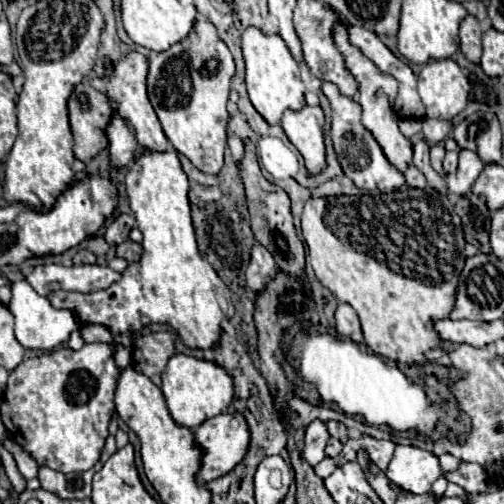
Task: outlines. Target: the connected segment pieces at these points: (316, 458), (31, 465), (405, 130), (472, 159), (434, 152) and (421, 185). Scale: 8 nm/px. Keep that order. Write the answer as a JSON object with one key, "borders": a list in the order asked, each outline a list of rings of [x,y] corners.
{"borders":[[[[315,419],[305,427],[303,457],[309,461],[309,465],[317,465],[321,459],[325,459],[327,439],[329,439],[329,431],[327,431],[323,421]]],[[[5,439],[5,443],[3,443],[3,447],[15,457],[15,461],[17,461],[17,467],[19,467],[19,471],[21,471],[21,475],[29,481],[29,479],[33,479],[33,477],[37,477],[37,471],[39,471],[39,465],[37,465],[37,461],[29,455],[29,453],[25,453],[15,441],[11,441],[11,439]]],[[[401,119],[401,121],[399,121],[399,129],[401,129],[401,133],[403,133],[405,137],[411,139],[415,133],[421,131],[421,121],[419,121],[419,119]]],[[[459,149],[459,167],[455,173],[447,177],[447,189],[455,195],[465,195],[479,177],[483,167],[485,163],[477,157],[477,153],[469,149]]],[[[437,143],[437,145],[431,147],[431,165],[433,165],[433,169],[439,171],[439,173],[443,173],[443,169],[441,169],[443,155],[445,155],[445,147],[443,147],[441,143]]],[[[409,165],[409,169],[403,173],[405,175],[405,181],[407,181],[407,185],[409,187],[417,187],[417,189],[425,189],[425,185],[427,185],[427,181],[425,181],[425,177],[423,177],[423,173],[415,167],[415,165]]]]}

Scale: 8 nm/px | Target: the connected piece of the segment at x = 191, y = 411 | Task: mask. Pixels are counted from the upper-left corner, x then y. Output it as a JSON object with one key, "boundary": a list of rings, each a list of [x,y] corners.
{"boundary":[[[173,355],[161,375],[161,391],[167,401],[167,409],[173,421],[187,429],[197,429],[203,421],[227,411],[233,401],[233,379],[227,371],[215,363],[201,361],[189,355]]]}

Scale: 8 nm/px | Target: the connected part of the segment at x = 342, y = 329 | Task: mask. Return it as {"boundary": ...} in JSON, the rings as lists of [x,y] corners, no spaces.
{"boundary":[[[339,303],[335,311],[335,329],[343,337],[351,337],[355,343],[363,343],[363,333],[359,325],[359,317],[351,305]]]}

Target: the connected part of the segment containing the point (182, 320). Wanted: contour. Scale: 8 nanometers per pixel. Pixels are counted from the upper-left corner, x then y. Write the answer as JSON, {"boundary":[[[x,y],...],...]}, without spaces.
{"boundary":[[[139,149],[139,155],[135,157],[135,163],[129,167],[125,175],[127,185],[127,197],[129,207],[135,213],[135,219],[139,223],[139,231],[143,233],[143,255],[137,263],[131,263],[123,275],[121,281],[113,283],[109,289],[93,291],[93,293],[69,293],[69,291],[53,291],[49,293],[49,301],[59,309],[73,309],[79,323],[99,323],[111,329],[113,335],[121,333],[137,333],[145,329],[149,323],[167,323],[177,331],[177,337],[185,347],[191,349],[209,349],[217,345],[217,337],[221,337],[221,321],[223,317],[233,317],[235,309],[231,303],[231,293],[227,285],[215,275],[213,267],[199,255],[197,243],[195,243],[195,231],[191,225],[191,209],[187,201],[187,175],[181,169],[179,157],[175,149],[169,149],[165,153]]]}

